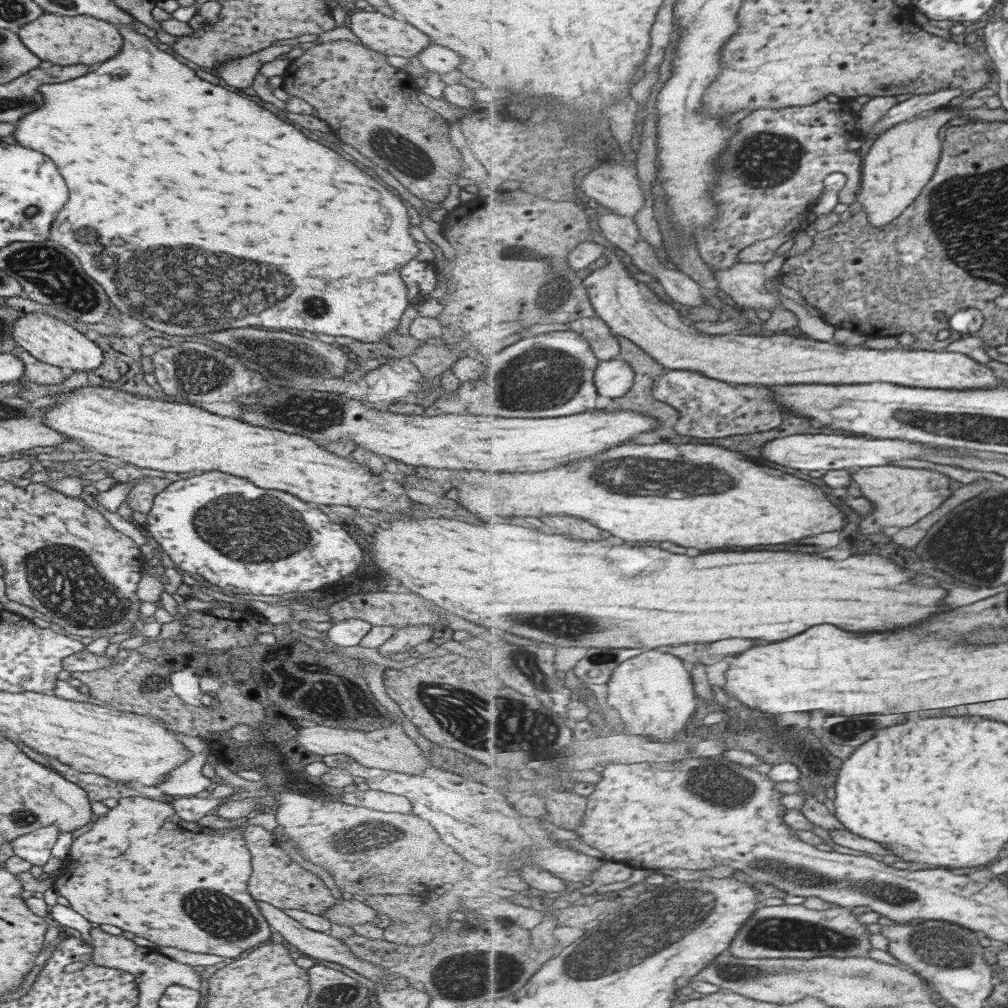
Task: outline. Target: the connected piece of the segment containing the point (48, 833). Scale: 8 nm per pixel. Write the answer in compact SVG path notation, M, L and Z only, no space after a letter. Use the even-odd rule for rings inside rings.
M45 826L38 830L24 833L9 842L11 852L33 866L43 867L49 860L49 853L59 831L55 826Z

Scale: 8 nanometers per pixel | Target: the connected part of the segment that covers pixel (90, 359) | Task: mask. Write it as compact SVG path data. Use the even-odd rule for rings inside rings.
M43 313L20 314L13 323L11 338L35 360L59 369L69 368L73 371L90 372L97 369L102 362L102 352L95 342L87 340L84 334L80 334L71 325Z

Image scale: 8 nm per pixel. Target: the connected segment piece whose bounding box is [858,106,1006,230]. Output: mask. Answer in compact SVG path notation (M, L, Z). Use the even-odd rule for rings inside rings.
M1004 107L973 109L942 108L934 109L927 116L897 124L889 131L879 135L864 157L863 163L863 188L858 193L858 199L867 211L870 223L875 230L881 226L891 224L897 216L903 214L905 208L909 208L915 198L921 194L921 190L934 178L938 164L942 159L942 141L939 138L939 130L951 119L967 115L974 122L1005 122Z

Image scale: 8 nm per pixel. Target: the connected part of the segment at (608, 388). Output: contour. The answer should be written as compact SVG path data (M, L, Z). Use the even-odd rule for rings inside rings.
M625 360L601 361L596 368L595 383L599 395L619 398L635 386L635 371Z

